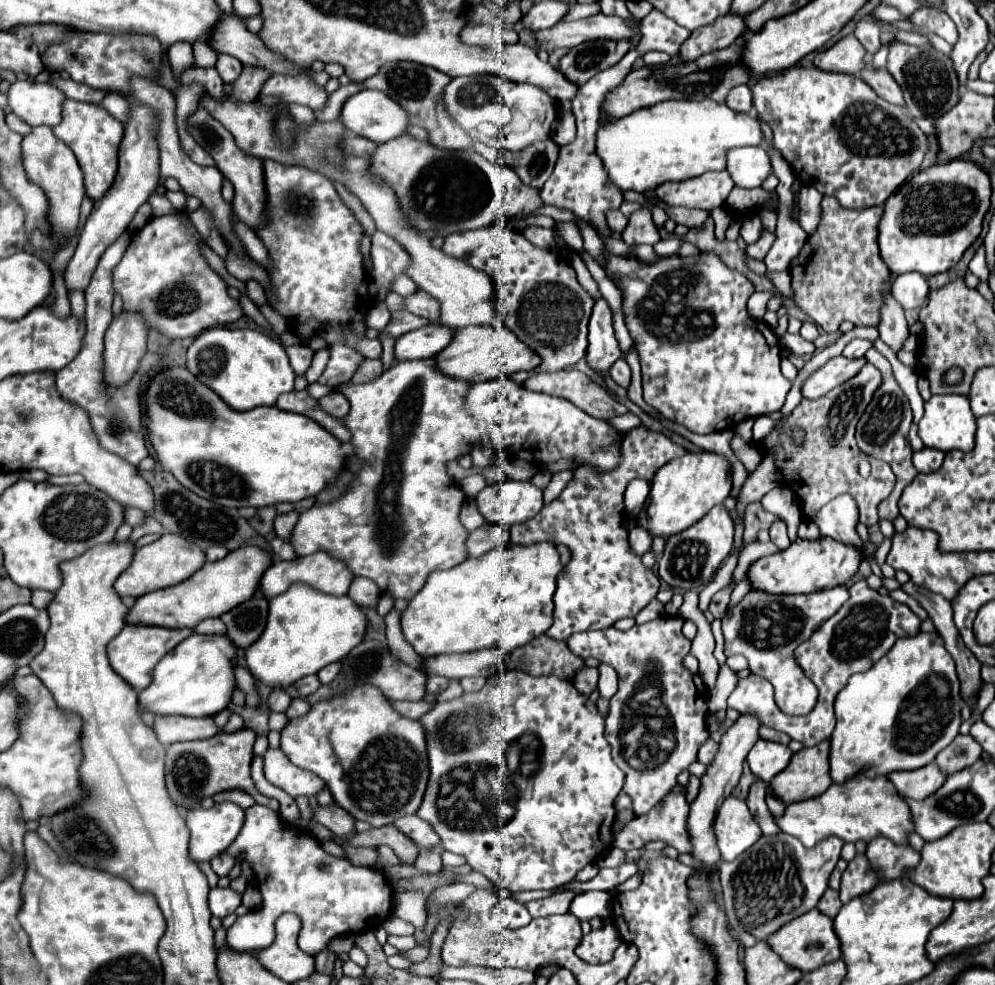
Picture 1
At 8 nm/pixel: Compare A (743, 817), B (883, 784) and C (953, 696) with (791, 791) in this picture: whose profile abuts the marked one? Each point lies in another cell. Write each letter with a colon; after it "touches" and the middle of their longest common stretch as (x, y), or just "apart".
A: apart
B: touches (810, 797)
C: touches (827, 762)

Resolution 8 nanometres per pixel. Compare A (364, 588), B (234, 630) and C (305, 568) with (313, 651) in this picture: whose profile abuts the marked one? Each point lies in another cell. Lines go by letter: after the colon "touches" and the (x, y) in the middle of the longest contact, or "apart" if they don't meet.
A: touches (354, 601)
B: touches (264, 627)
C: touches (310, 587)

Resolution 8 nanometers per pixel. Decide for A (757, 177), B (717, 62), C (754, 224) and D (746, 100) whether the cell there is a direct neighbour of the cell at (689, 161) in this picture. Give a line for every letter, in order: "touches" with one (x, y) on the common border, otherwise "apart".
A: touches (737, 147)
B: touches (663, 101)
C: apart
D: touches (737, 111)

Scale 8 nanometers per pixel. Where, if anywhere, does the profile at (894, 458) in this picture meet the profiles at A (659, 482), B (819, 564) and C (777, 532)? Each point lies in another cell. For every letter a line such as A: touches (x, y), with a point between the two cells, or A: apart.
A: apart
B: apart
C: apart

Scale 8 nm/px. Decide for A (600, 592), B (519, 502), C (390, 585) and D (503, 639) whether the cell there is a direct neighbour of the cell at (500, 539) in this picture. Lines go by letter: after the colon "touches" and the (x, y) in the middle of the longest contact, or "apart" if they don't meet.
A: touches (509, 534)
B: touches (496, 524)
C: touches (464, 546)
D: touches (488, 551)

